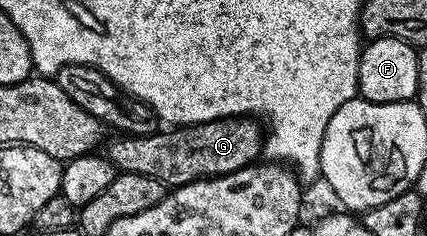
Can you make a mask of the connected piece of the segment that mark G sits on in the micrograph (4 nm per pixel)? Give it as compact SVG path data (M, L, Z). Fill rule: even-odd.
M230 116L224 120L210 120L204 124L189 124L175 126L170 130L160 130L152 136L128 136L116 135L116 140L105 148L105 155L119 172L129 174L145 174L149 178L157 178L168 189L180 188L186 184L192 184L198 180L210 180L212 176L224 176L233 174L237 170L246 168L258 161L265 139L265 128L258 119L250 116Z

